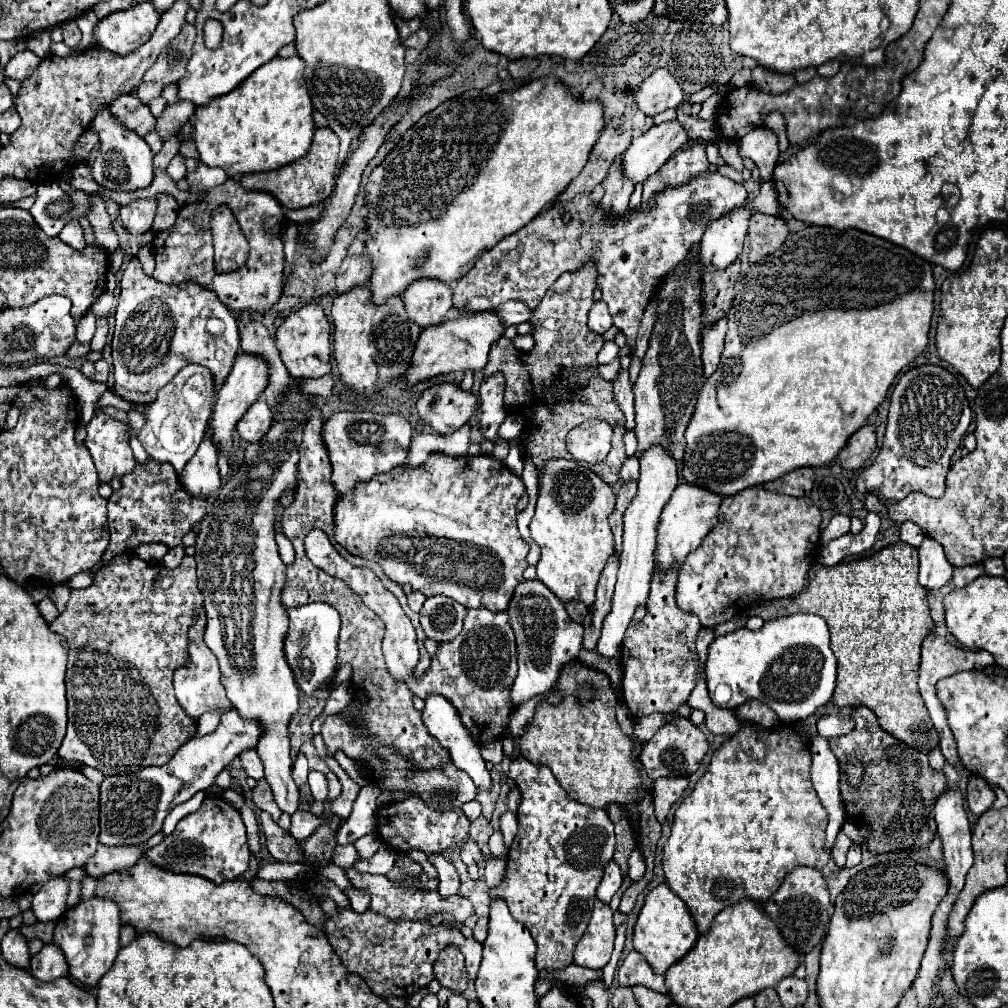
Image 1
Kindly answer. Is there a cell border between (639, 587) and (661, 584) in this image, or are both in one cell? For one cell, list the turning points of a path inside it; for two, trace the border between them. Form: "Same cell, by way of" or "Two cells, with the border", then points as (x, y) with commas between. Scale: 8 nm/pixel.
Two cells, with the border (647, 607), (649, 601), (651, 580), (653, 579), (653, 574), (656, 569)

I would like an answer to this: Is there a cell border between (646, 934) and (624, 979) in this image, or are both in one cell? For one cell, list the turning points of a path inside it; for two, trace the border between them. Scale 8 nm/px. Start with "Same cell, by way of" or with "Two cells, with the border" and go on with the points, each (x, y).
Two cells, with the border (635, 949), (645, 957), (645, 960), (649, 962), (651, 968), (657, 974), (664, 975)

